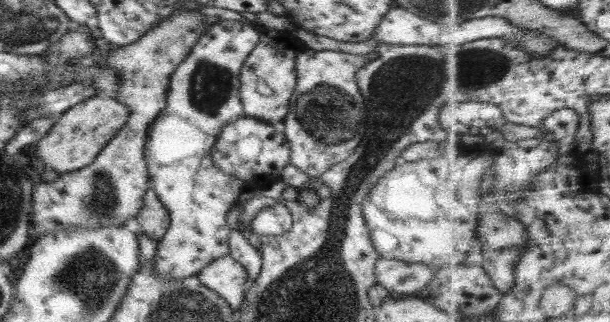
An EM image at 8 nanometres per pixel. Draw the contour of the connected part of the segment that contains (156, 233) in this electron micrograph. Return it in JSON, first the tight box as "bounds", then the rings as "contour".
{"bounds":[135,188,171,241],"contour":[[[150,188],[145,192],[143,207],[139,210],[139,214],[135,216],[135,219],[137,219],[137,223],[139,224],[138,232],[147,232],[151,238],[157,241],[163,238],[171,223],[169,210],[159,200],[159,196],[155,194],[155,190]]]}

